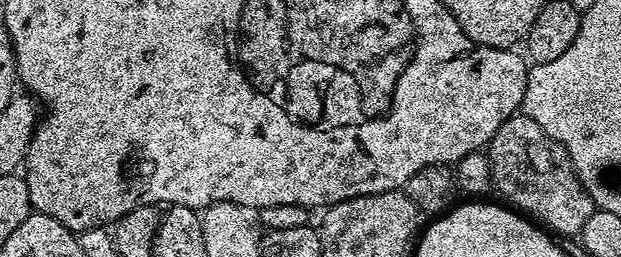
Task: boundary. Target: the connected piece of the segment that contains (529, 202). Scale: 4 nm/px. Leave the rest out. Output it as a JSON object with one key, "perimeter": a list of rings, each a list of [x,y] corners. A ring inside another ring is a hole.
{"perimeter":[[[523,113],[512,115],[502,129],[494,133],[486,154],[492,170],[492,187],[500,190],[499,198],[505,204],[531,217],[557,236],[579,236],[594,210],[592,198],[576,176],[566,149],[545,133],[538,121]]]}

